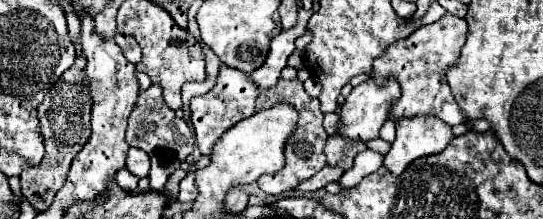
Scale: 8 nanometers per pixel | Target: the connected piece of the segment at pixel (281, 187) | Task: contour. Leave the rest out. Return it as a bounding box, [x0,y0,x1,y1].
[255,78,327,194]

